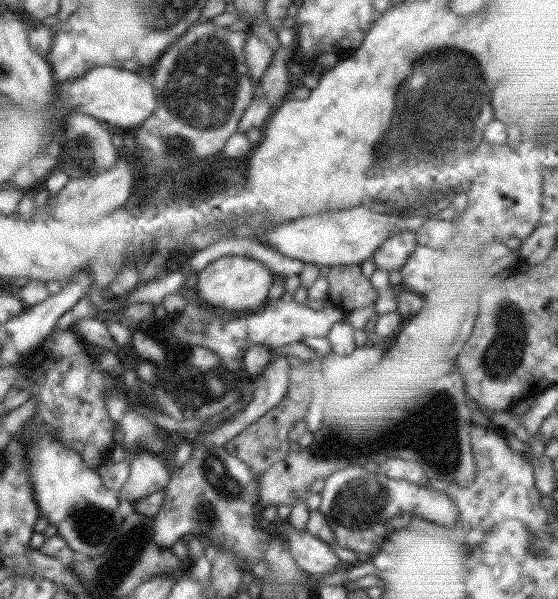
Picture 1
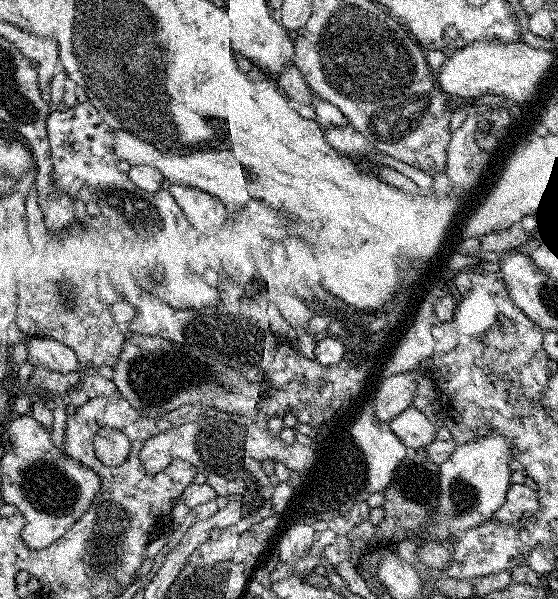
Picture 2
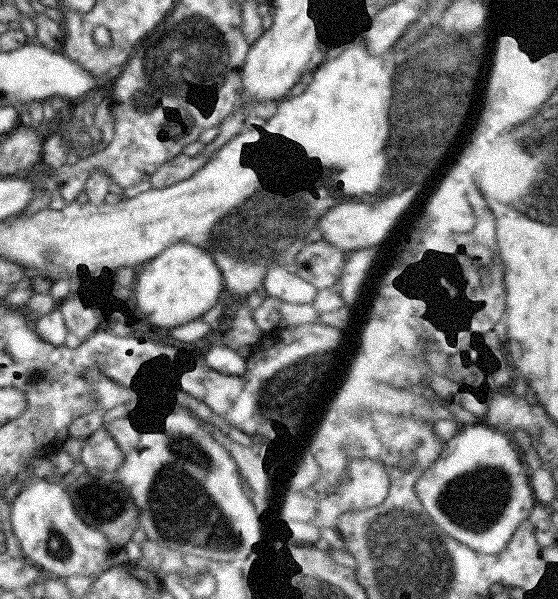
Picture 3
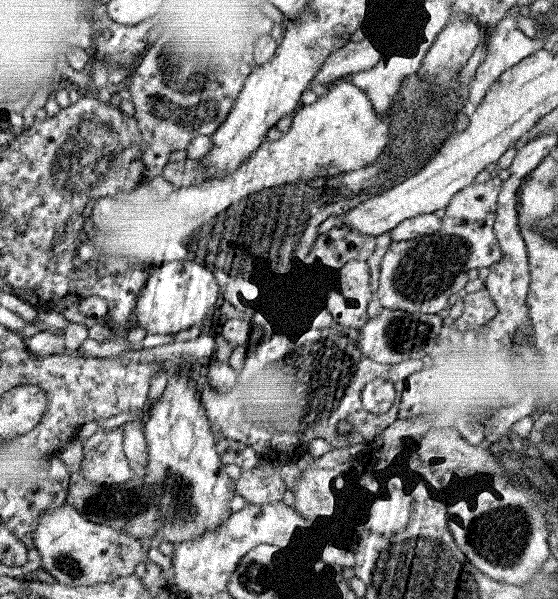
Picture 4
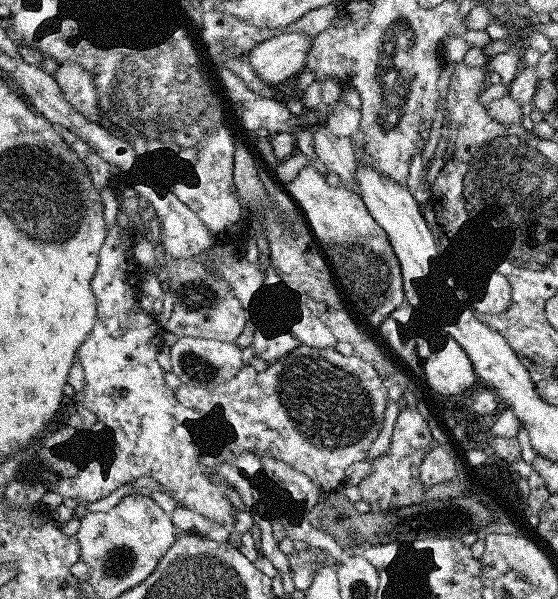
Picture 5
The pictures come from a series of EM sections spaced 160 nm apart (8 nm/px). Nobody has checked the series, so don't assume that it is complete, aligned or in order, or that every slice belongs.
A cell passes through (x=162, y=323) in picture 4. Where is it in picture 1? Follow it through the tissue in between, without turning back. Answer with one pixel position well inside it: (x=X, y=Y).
(x=239, y=283)

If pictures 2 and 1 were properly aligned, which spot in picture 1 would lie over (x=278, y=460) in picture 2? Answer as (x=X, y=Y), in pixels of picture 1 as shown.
(x=315, y=473)

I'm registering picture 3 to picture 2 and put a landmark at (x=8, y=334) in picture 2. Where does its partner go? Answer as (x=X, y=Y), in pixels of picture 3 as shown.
(x=506, y=350)

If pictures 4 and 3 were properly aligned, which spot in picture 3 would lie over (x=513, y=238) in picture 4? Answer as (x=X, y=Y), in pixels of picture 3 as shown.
(x=479, y=202)

